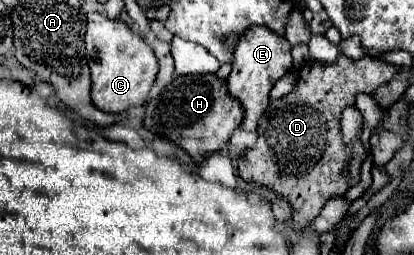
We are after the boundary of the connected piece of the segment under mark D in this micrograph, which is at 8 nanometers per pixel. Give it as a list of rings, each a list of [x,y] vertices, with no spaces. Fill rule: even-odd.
[[[343,54],[335,64],[305,62],[299,70],[297,86],[287,96],[269,104],[257,128],[255,148],[247,150],[245,160],[239,162],[239,176],[287,200],[293,212],[295,232],[307,228],[319,216],[327,200],[343,196],[349,186],[359,182],[365,146],[361,140],[355,140],[353,152],[347,152],[339,130],[341,112],[345,106],[355,104],[359,92],[371,94],[375,88],[395,78],[397,72],[397,66],[371,56],[353,60]],[[345,162],[349,162],[351,178],[341,176]]]

